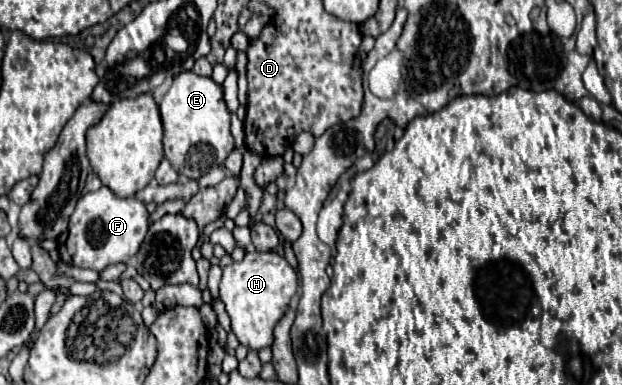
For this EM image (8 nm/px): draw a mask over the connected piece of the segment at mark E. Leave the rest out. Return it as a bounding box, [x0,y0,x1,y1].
[160,72,234,180]

